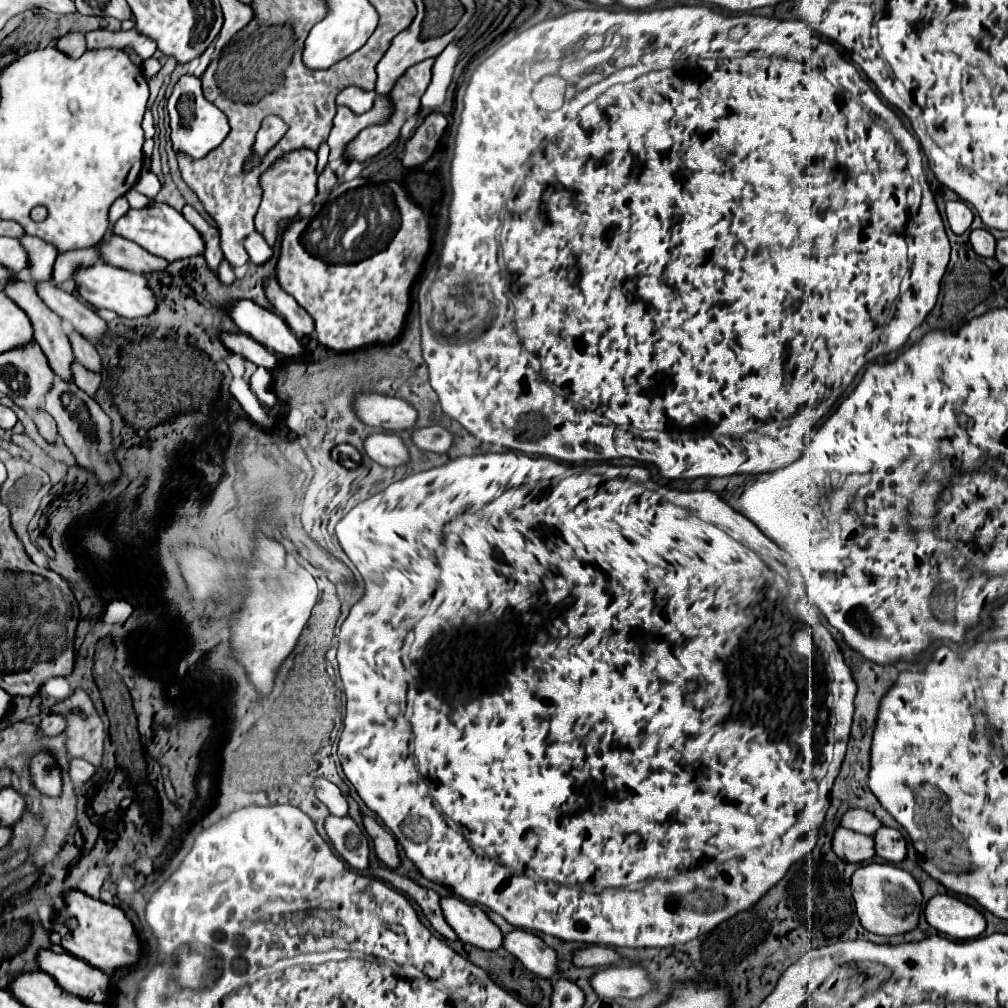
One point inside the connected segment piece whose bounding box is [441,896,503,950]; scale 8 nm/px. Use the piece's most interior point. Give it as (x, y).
(472, 925)

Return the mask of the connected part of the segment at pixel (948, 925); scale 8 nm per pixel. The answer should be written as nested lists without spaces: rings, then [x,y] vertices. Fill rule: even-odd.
[[[949,894],[933,896],[925,906],[925,918],[933,928],[955,940],[979,938],[987,928],[981,910]]]

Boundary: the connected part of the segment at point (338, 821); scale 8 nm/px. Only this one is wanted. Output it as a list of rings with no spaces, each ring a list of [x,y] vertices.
[[[329,816],[325,820],[325,830],[335,850],[351,868],[365,870],[369,866],[369,840],[353,818]]]

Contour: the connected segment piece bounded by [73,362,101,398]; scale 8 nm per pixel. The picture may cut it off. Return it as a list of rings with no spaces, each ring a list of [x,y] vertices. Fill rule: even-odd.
[[[77,362],[73,364],[73,376],[75,376],[75,384],[77,384],[87,396],[95,398],[95,394],[97,394],[97,390],[99,390],[99,384],[101,384],[101,376],[85,370],[85,368],[79,366]]]

